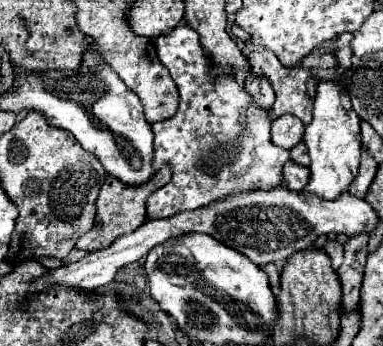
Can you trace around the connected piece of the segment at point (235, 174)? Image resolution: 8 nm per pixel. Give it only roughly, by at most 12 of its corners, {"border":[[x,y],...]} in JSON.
{"border":[[197,31],[153,43],[179,89],[153,123],[149,219],[281,183],[271,111],[211,77]]}

